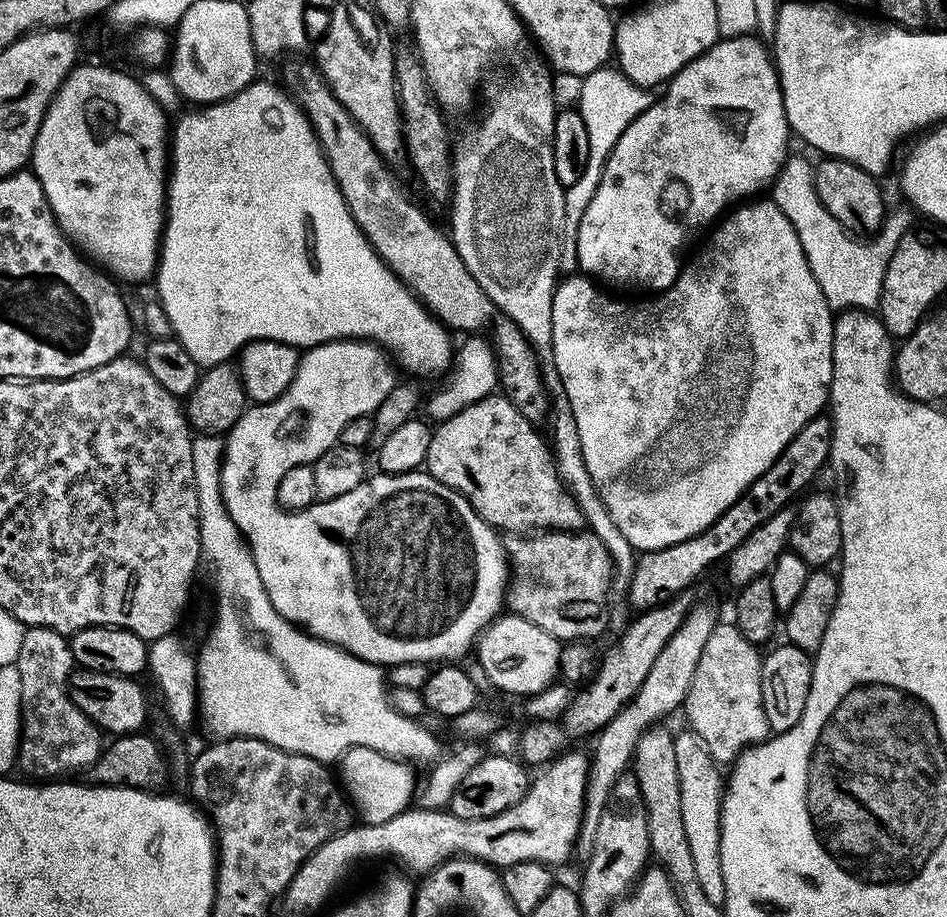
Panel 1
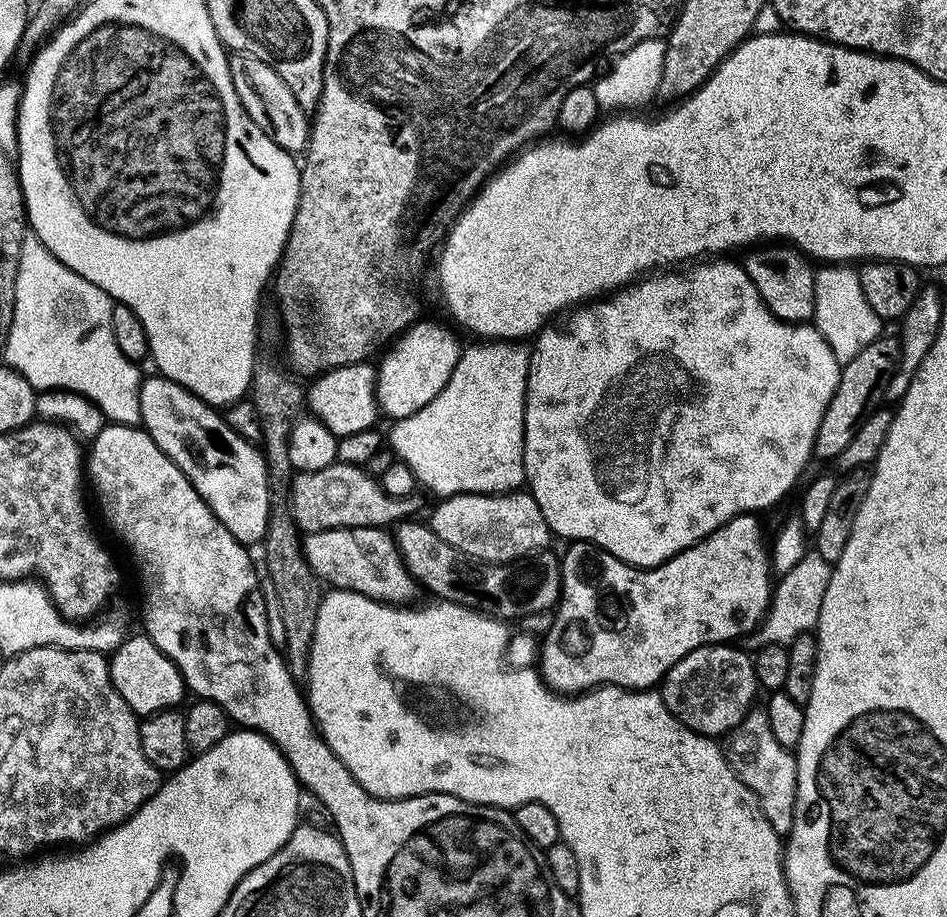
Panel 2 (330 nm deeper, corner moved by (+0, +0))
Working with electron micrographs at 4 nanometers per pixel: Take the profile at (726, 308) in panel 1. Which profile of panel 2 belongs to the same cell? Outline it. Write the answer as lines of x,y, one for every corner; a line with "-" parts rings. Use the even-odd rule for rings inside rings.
712,258
707,262
685,267
683,270
672,270
667,274
656,274
651,278
641,279
619,294
601,298
587,306
577,307
568,318
568,324
562,325
561,328
545,327
535,337
536,349
533,347
530,352
532,361
528,367
528,385
524,395
524,478
526,488
537,500
538,507
542,510
542,515
546,518
553,537
561,536
564,542
585,540
588,544
594,544
596,547
614,554
614,558
618,558
627,564
633,564
635,568
656,568
660,564
665,564
671,556
678,555
682,550
693,548
702,538
706,538
712,532
717,532
721,526
730,522
734,517
745,514
760,514
763,513
763,508
778,503
795,486
796,479
803,474
804,467
808,464
808,459
810,461
813,459
818,426
822,426
826,406
830,406
830,402
834,398
834,390
840,381
842,366
834,358
826,338
811,323
787,324
779,320
774,314
770,314
770,310
762,302
752,279
744,273
743,267
737,261
736,264
732,261
732,258

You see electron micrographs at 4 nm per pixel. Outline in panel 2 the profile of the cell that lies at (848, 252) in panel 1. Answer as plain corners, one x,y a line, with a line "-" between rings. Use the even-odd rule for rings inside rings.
824,266
817,271
812,320
841,366
882,335
882,322
878,314
870,310
870,302
866,302
866,294
862,294
859,271
852,266

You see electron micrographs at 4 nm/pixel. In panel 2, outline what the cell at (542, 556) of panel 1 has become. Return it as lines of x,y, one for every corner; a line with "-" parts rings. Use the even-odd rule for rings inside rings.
416,518
399,521
394,528
394,539
408,573
416,579
421,589
429,588
436,595
433,597
448,600
451,604
465,604
467,608
474,608
477,612
487,612
488,615
505,622
520,620
523,616
536,616
539,612
551,613
557,607
560,599
561,561
557,557
555,560
549,553
550,551
539,551
525,559
514,560
512,563
485,563
483,566
474,566
478,568
471,568
472,564
438,538
428,528
427,523
420,521
419,524
418,521
419,519

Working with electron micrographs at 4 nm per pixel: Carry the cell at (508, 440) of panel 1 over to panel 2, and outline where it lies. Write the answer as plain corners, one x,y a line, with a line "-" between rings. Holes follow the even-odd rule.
339,462
322,470
296,472
288,490
288,501
292,504
296,527
304,534
331,528
387,529
401,520
415,517
424,504
420,494
390,498
363,467

